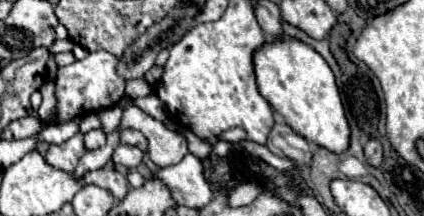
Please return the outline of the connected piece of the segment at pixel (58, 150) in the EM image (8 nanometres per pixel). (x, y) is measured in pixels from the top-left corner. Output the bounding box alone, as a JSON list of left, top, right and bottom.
[45,133,85,173]

